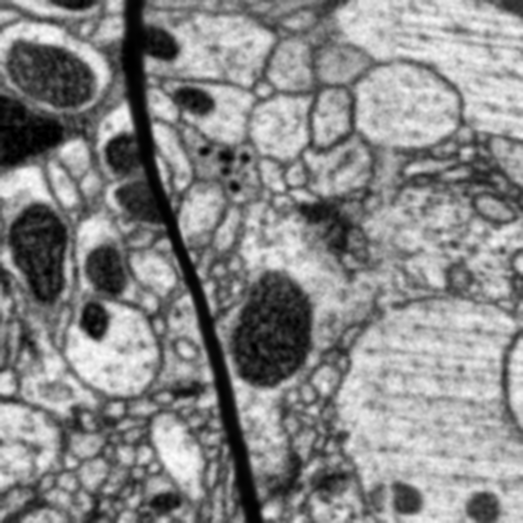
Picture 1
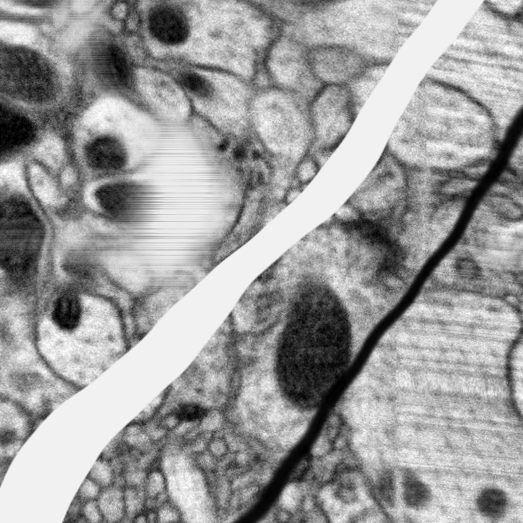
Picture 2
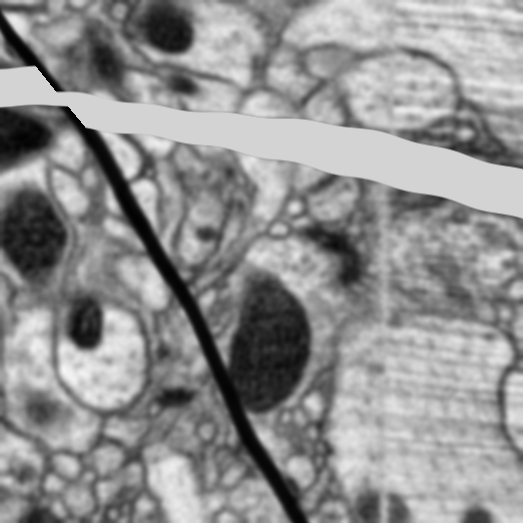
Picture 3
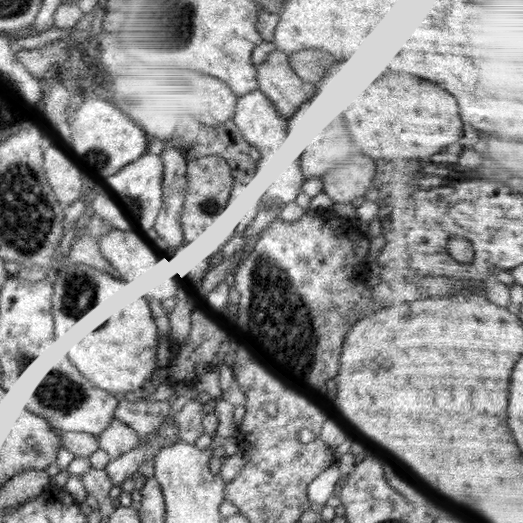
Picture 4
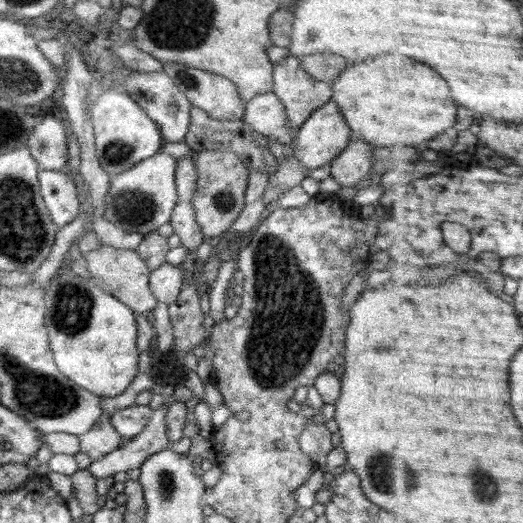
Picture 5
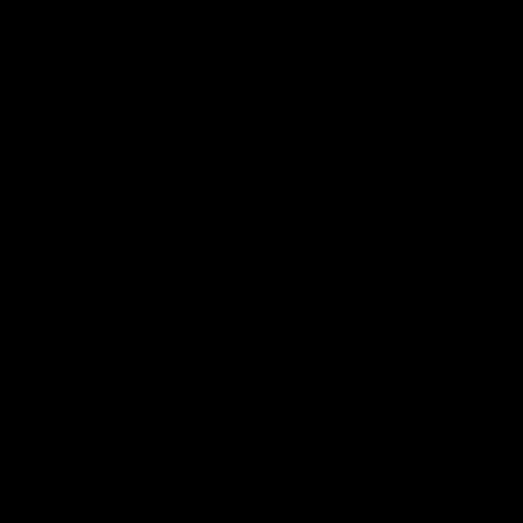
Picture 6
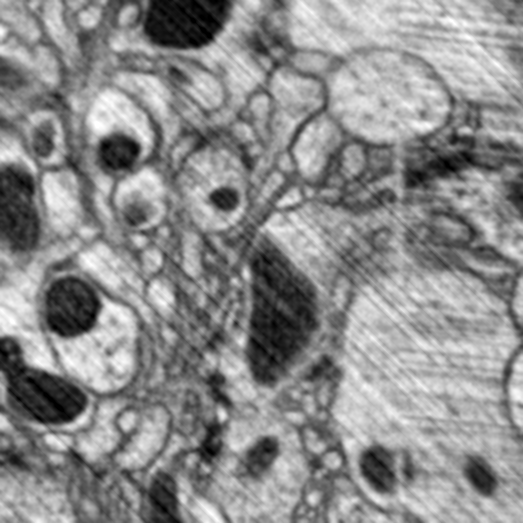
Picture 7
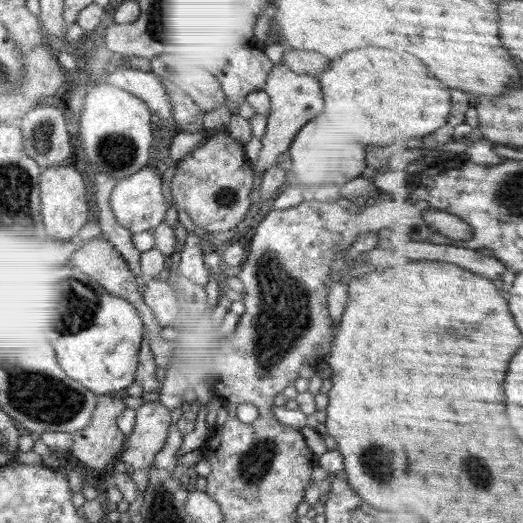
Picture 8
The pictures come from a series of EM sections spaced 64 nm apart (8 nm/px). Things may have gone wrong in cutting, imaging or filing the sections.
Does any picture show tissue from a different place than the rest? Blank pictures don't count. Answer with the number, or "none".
none

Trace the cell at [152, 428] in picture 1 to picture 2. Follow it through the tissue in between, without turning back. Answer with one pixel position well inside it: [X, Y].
[187, 486]

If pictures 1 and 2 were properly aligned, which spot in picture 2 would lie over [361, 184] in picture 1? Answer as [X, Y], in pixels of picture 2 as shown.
[400, 203]

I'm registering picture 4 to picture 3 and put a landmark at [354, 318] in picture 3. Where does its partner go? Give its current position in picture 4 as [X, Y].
[365, 319]

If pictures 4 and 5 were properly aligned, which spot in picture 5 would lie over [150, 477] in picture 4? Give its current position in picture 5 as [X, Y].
[134, 479]

